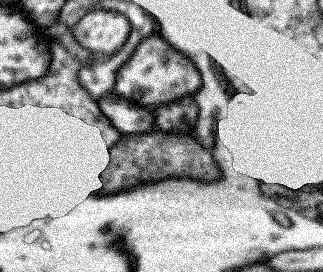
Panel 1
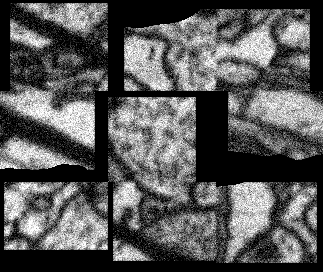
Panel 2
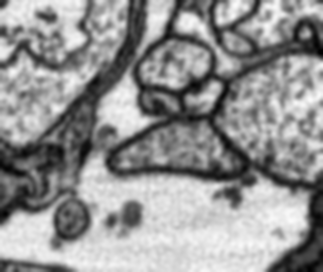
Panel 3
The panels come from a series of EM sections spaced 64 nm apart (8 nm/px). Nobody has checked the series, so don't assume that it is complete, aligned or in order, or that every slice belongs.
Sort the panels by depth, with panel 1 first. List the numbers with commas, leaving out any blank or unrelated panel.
1, 2, 3

